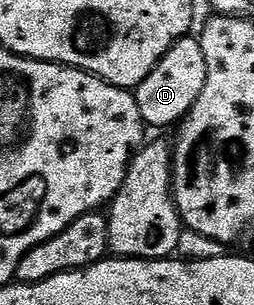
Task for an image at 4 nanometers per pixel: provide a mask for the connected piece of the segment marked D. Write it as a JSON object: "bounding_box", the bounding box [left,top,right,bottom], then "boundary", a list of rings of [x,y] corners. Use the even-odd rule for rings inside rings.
{"bounding_box":[134,35,206,126],"boundary":[[[192,35],[179,37],[170,47],[170,51],[166,51],[166,55],[162,55],[162,59],[154,67],[154,71],[150,71],[150,75],[146,75],[146,79],[142,79],[142,83],[136,86],[134,90],[138,111],[142,115],[145,126],[172,124],[172,126],[175,126],[183,121],[188,116],[188,112],[194,107],[194,103],[198,99],[198,95],[205,83],[206,55],[202,55],[202,47],[199,40]]]}

